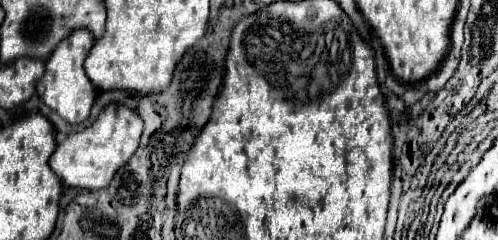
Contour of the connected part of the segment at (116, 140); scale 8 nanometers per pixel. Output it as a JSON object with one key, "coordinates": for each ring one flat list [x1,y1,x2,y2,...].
{"coordinates":[[109,103,83,131,69,133,63,143,57,145,55,153,49,159,49,167,59,175,59,179,71,187,77,189,101,189,107,187,113,175,131,159,139,145,139,137,143,131,143,121,139,115,121,105,121,103]]}

